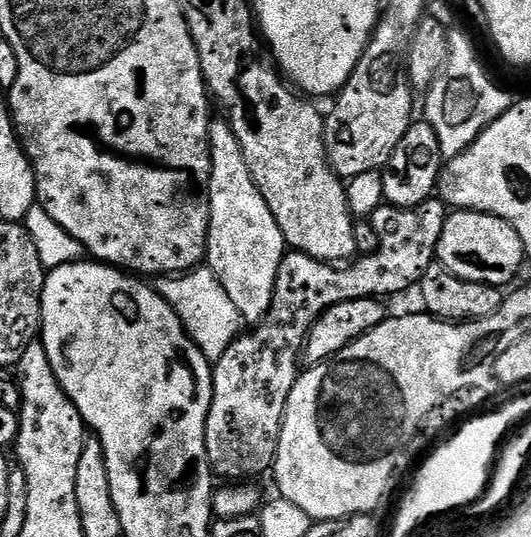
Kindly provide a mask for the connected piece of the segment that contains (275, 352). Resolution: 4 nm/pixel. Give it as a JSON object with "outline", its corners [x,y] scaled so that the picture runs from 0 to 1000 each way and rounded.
{"outline":[[[817,365],[808,369],[802,376],[789,380],[778,387],[751,387],[750,384],[736,384],[731,380],[719,380],[702,400],[699,400],[699,412],[704,421],[706,436],[712,439],[712,458],[704,471],[682,475],[674,479],[659,495],[644,499],[629,499],[621,490],[595,486],[591,480],[578,477],[574,471],[563,471],[559,467],[546,467],[539,471],[535,484],[527,492],[525,507],[520,510],[518,544],[512,547],[512,566],[505,583],[480,609],[475,609],[473,618],[456,620],[448,624],[446,631],[437,637],[435,644],[420,655],[420,663],[412,672],[403,676],[399,683],[401,693],[401,723],[399,723],[399,745],[394,754],[392,778],[386,784],[386,832],[390,834],[390,849],[394,851],[394,868],[403,879],[403,885],[416,894],[476,894],[482,883],[492,883],[497,875],[505,877],[512,870],[514,862],[522,857],[522,829],[529,818],[529,790],[531,777],[537,773],[540,745],[548,723],[554,721],[559,706],[567,696],[567,657],[573,650],[573,637],[576,626],[582,622],[582,615],[593,594],[614,577],[616,572],[627,570],[631,564],[652,562],[661,557],[680,557],[691,553],[716,553],[725,555],[729,547],[748,547],[768,533],[783,534],[791,527],[797,507],[804,507],[804,499],[815,490],[823,479],[823,456],[827,454],[827,432],[834,432],[834,417],[842,404],[842,385],[829,367]]]}

